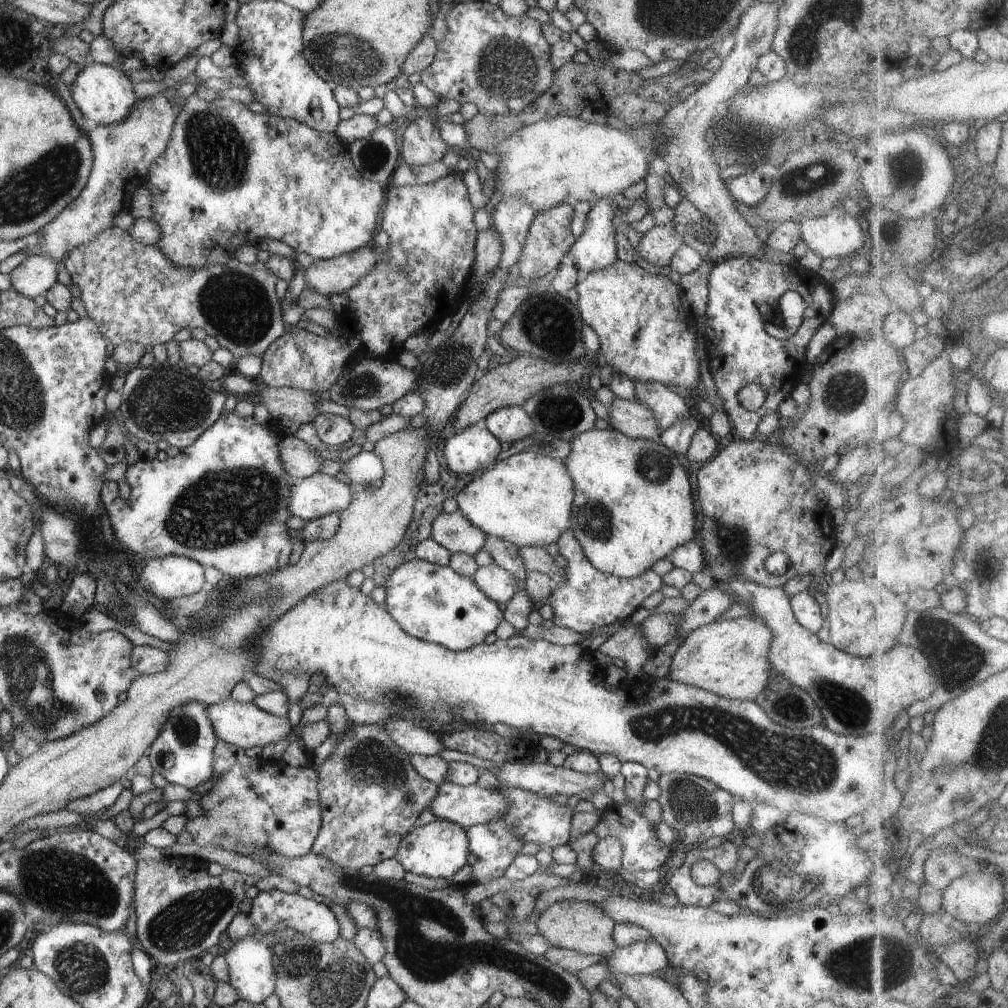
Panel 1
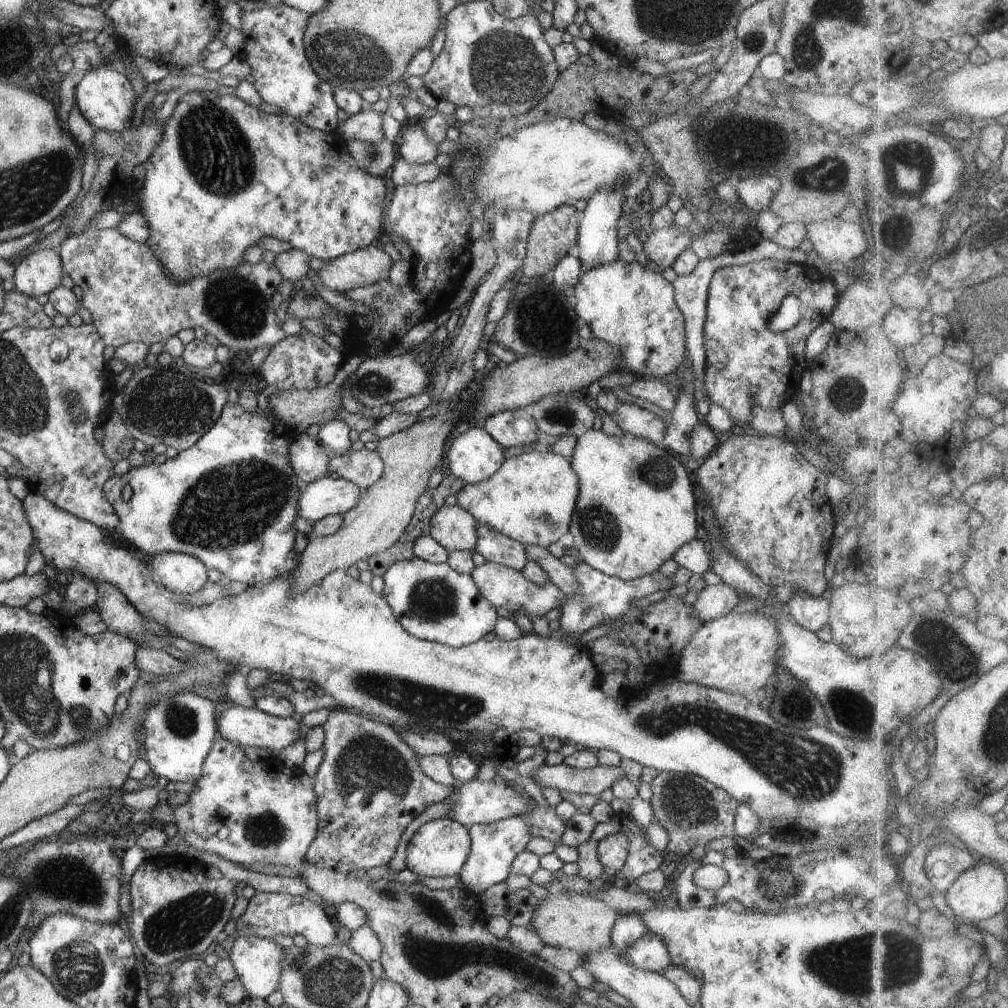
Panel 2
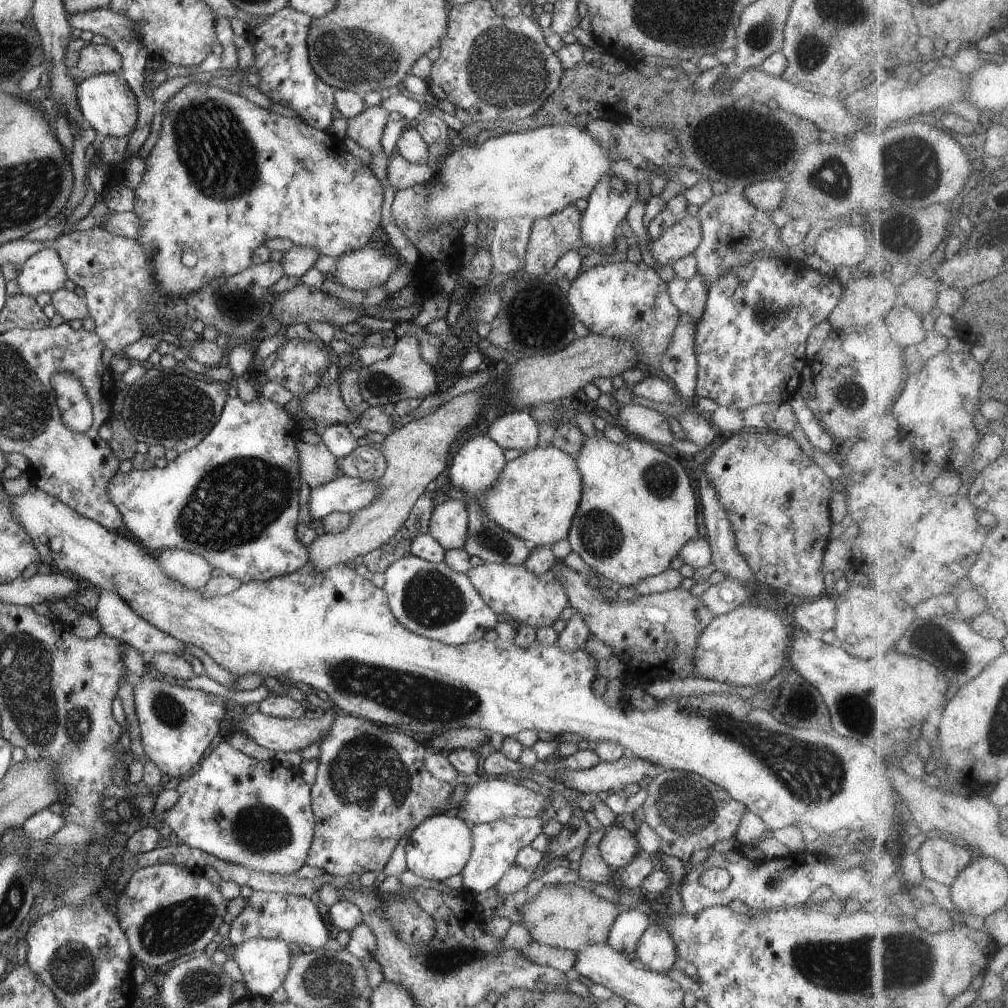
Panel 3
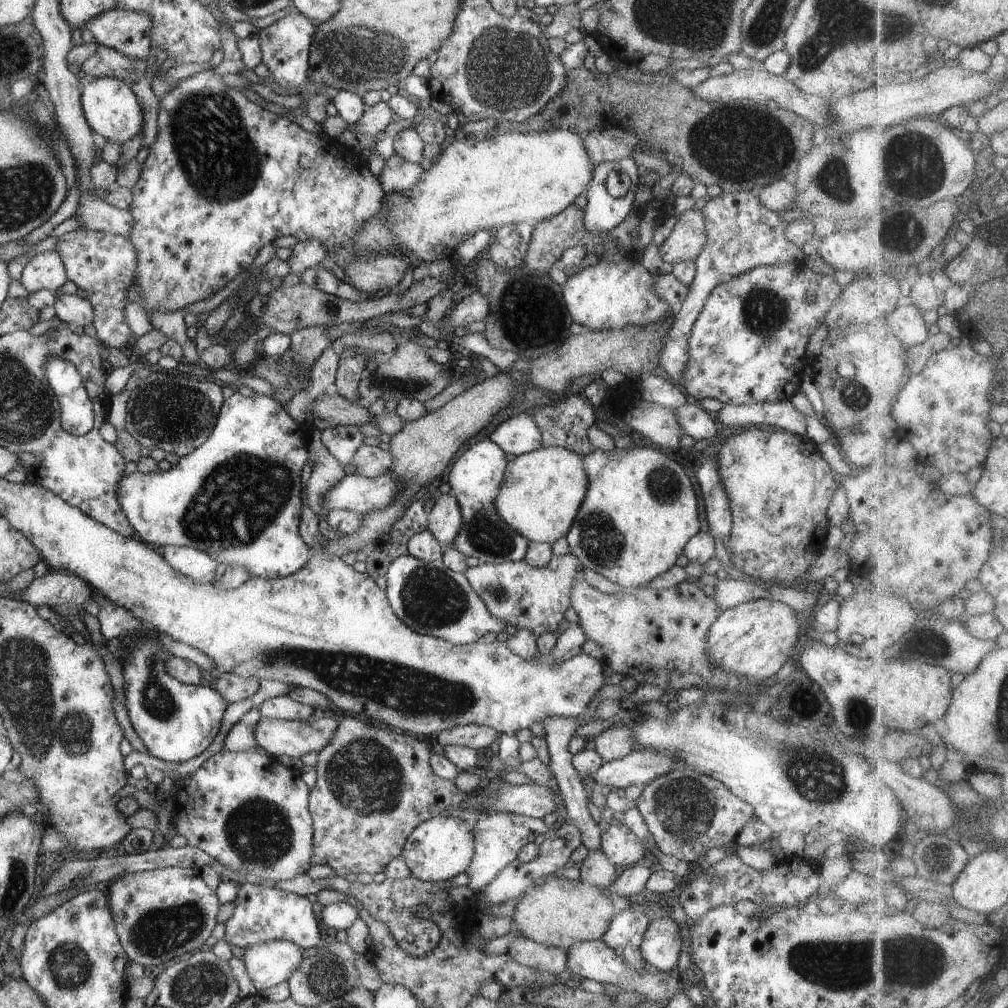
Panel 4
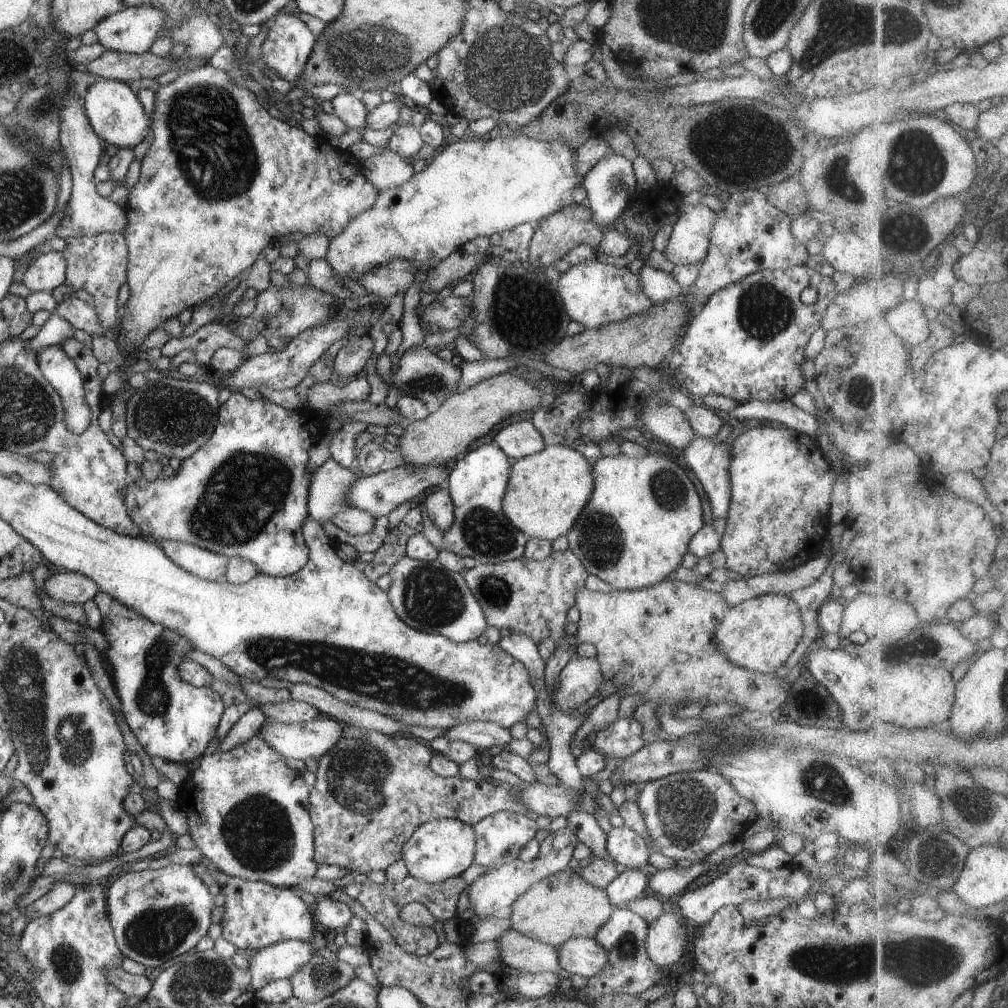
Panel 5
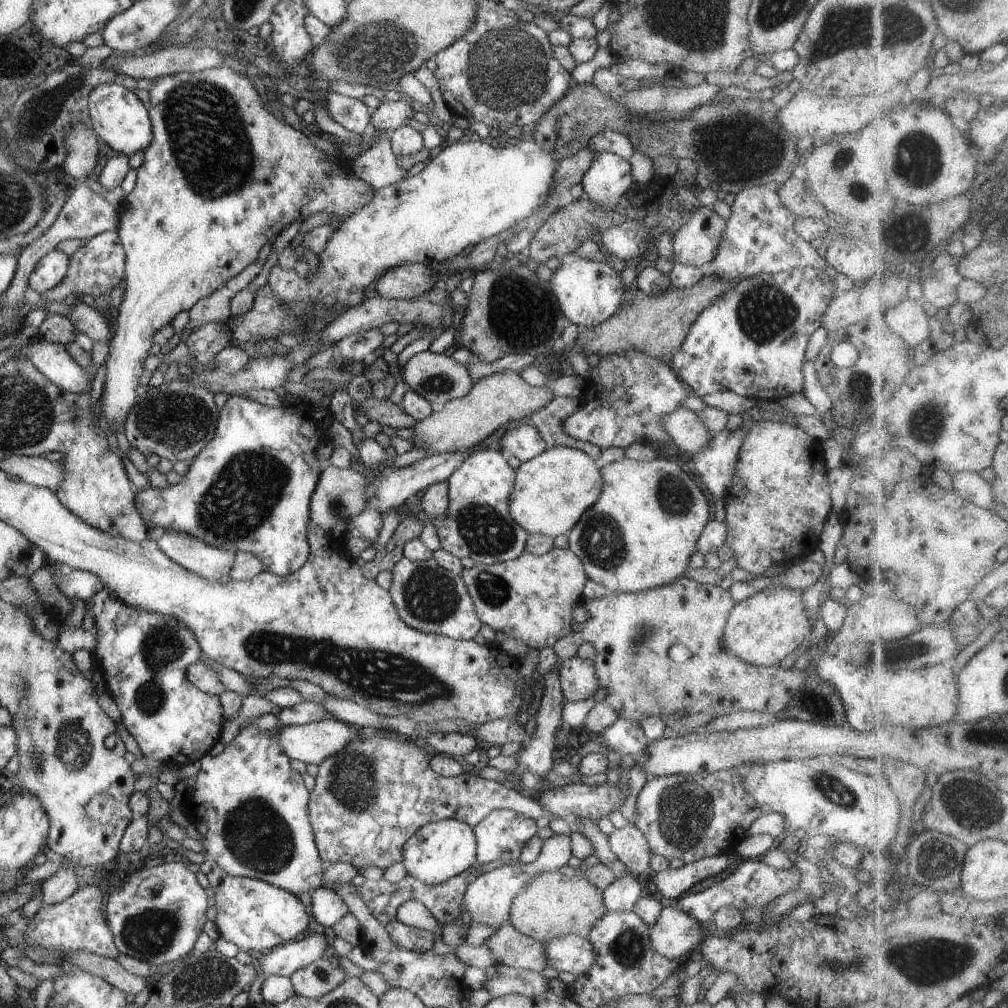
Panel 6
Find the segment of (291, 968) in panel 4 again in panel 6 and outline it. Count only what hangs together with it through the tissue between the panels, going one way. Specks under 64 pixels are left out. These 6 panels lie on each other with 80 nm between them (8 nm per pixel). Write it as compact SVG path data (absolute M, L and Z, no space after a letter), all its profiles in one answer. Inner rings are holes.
M322 932L309 933L302 940L286 942L266 952L261 962L254 962L259 973L251 984L249 1002L254 1004L263 1002L261 988L270 975L289 977L296 970L306 968L311 962L332 955L330 942L331 940Z

